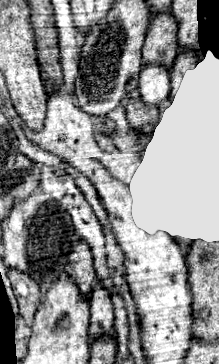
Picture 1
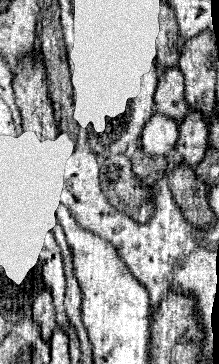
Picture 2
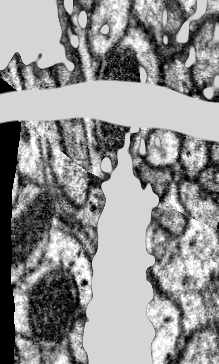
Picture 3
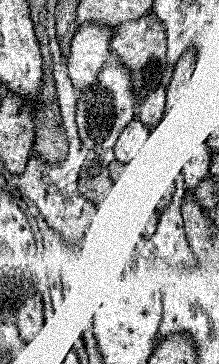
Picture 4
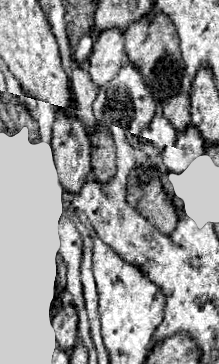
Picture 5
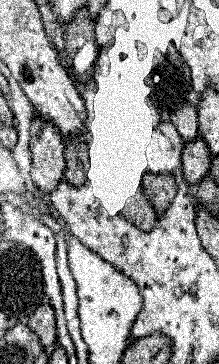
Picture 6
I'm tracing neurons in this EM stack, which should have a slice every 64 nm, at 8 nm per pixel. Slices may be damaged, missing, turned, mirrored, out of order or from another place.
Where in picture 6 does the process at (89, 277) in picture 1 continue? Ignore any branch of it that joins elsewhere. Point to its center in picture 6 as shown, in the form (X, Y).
(44, 324)

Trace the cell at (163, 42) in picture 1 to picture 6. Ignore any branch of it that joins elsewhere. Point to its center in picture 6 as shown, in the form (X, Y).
(186, 122)

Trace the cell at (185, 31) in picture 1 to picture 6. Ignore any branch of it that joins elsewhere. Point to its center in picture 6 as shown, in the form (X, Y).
(215, 121)

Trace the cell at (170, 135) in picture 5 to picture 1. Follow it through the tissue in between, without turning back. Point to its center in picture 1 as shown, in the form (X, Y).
(153, 86)

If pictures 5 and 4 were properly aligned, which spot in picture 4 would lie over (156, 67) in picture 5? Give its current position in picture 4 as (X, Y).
(139, 77)

